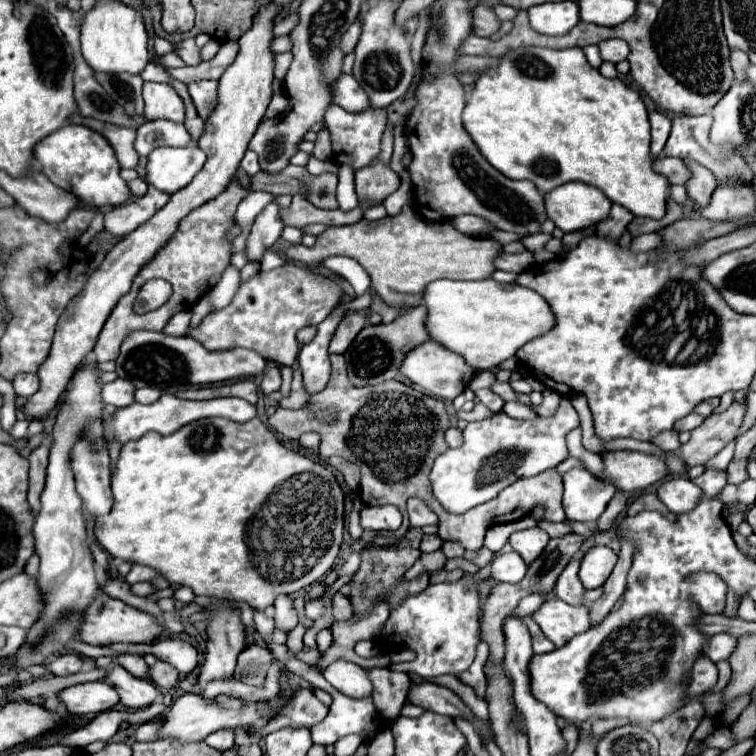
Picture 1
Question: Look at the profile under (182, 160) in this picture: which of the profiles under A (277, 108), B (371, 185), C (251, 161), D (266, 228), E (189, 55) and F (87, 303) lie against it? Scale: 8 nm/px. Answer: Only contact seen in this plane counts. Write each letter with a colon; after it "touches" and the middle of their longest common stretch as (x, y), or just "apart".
A: apart
B: apart
C: apart
D: apart
E: apart
F: touches (196, 173)

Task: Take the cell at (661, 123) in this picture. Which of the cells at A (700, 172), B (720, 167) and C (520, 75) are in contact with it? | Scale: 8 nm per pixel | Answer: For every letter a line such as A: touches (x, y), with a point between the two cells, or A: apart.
A: apart
B: touches (668, 135)
C: touches (650, 136)

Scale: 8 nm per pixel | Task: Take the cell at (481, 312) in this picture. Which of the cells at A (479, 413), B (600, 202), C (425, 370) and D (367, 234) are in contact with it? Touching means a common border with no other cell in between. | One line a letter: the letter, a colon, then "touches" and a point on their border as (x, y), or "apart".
A: apart
B: apart
C: touches (456, 352)
D: touches (451, 279)

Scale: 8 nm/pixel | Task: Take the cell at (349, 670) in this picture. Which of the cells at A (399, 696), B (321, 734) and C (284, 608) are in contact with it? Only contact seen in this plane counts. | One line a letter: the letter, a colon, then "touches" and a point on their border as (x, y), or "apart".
A: touches (371, 682)
B: touches (353, 697)
C: apart

